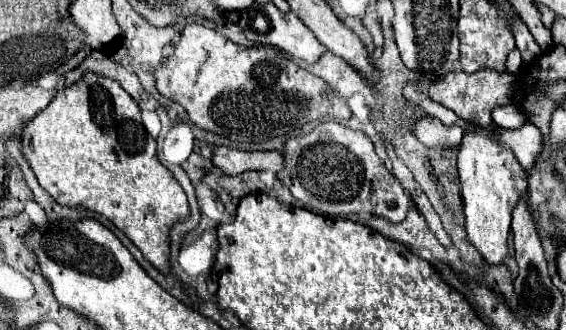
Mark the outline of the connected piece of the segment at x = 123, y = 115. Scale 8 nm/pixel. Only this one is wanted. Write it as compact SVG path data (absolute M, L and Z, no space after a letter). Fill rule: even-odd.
M85 73L85 77L73 87L61 89L55 99L23 127L21 145L39 185L57 203L75 209L83 207L107 217L135 243L155 269L169 273L169 229L189 217L187 197L171 171L161 165L157 157L157 143L147 135L141 123L141 109L137 101L133 101L133 97L117 81Z

